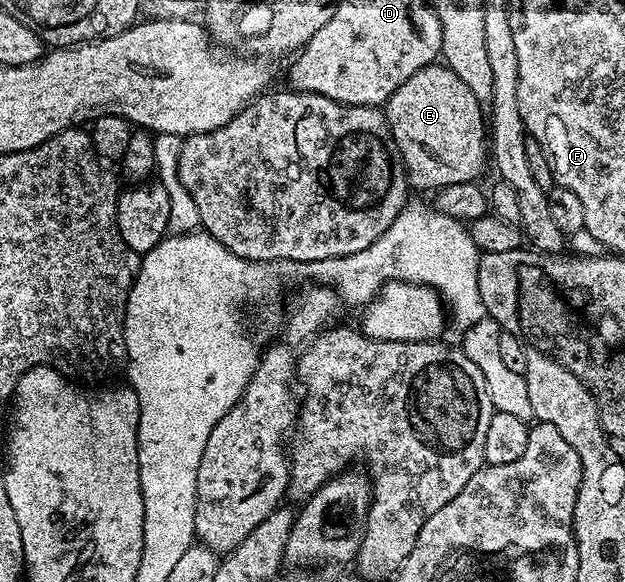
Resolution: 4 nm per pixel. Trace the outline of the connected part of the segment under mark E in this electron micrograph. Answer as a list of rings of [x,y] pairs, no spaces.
[[[423,66],[421,70],[414,72],[414,76],[410,76],[410,80],[406,80],[406,84],[402,84],[389,96],[382,109],[388,130],[404,162],[409,187],[413,191],[438,192],[443,186],[475,182],[481,177],[479,174],[484,170],[484,162],[486,166],[486,155],[490,150],[486,141],[486,110],[478,96],[474,96],[474,92],[470,92],[470,88],[466,88],[466,84],[458,80],[449,66]]]

